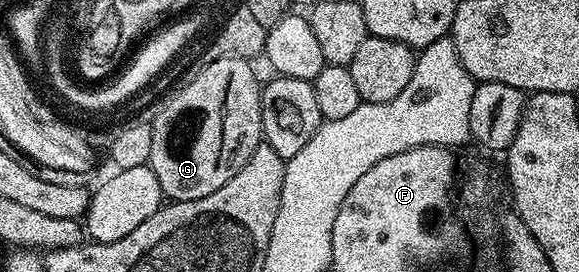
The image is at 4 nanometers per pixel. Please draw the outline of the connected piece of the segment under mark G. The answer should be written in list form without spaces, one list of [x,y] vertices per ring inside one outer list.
[[[224,57],[216,59],[215,62],[208,63],[203,69],[194,73],[195,77],[187,83],[183,89],[178,89],[162,106],[158,109],[158,114],[152,117],[152,155],[150,156],[148,166],[155,173],[156,179],[159,180],[162,188],[163,198],[170,201],[191,201],[192,199],[204,199],[204,195],[212,195],[212,191],[217,191],[219,187],[224,187],[224,183],[228,183],[228,179],[232,179],[236,175],[236,171],[240,171],[240,167],[244,167],[244,163],[248,163],[248,159],[252,155],[252,151],[256,151],[258,145],[263,144],[262,135],[262,112],[260,111],[260,103],[262,102],[262,85],[258,77],[254,74],[253,64],[249,60],[242,57]]]

